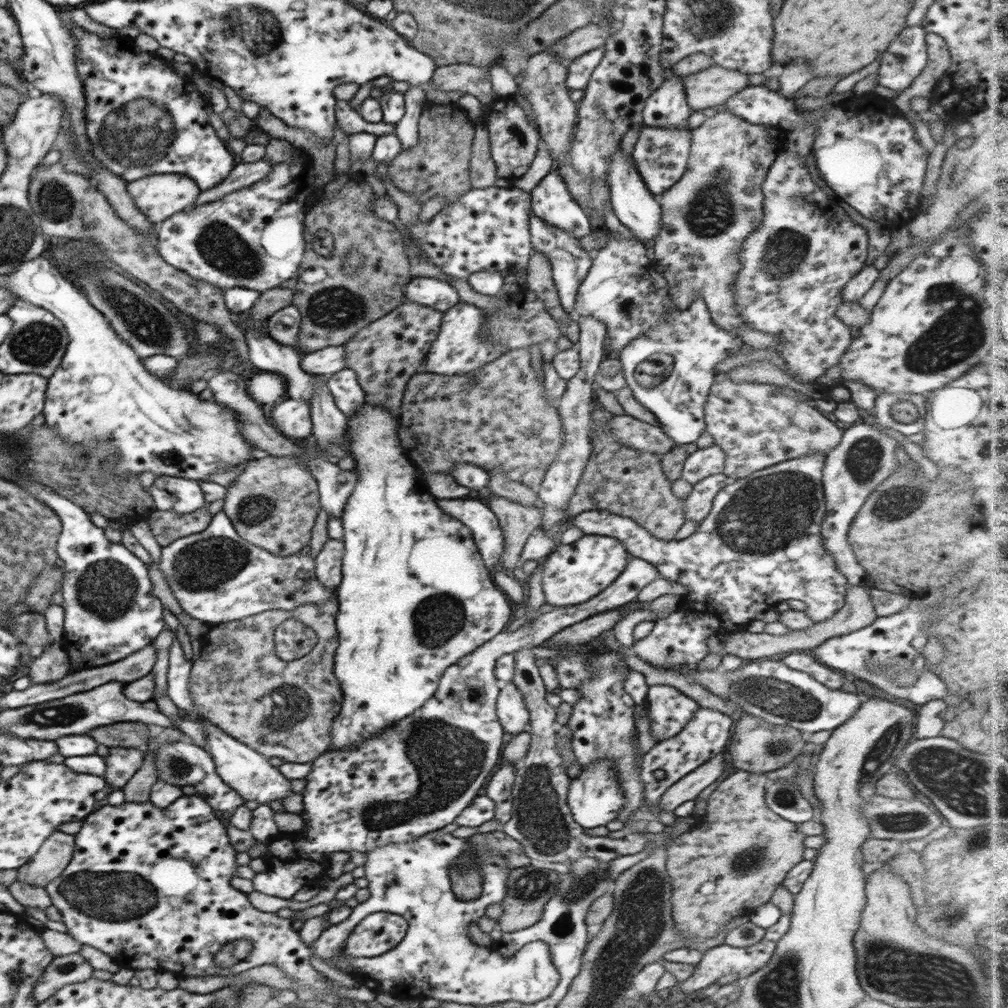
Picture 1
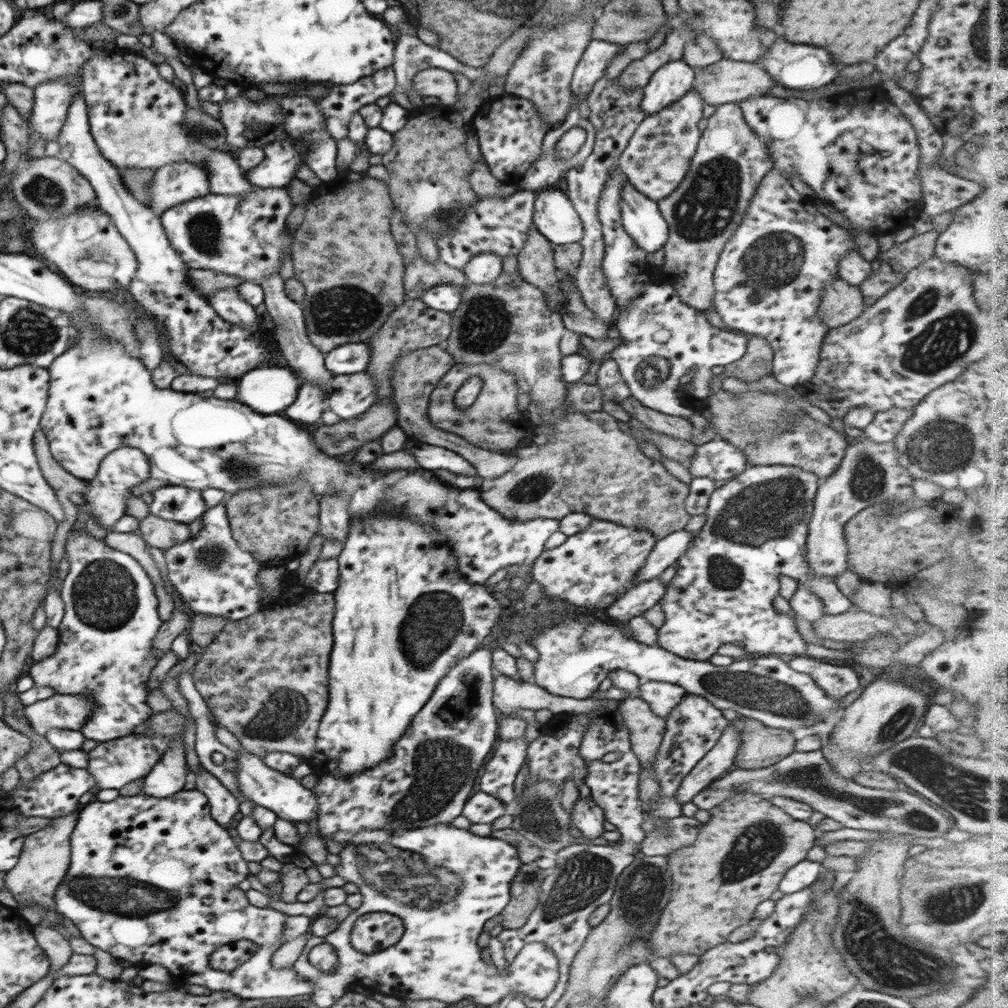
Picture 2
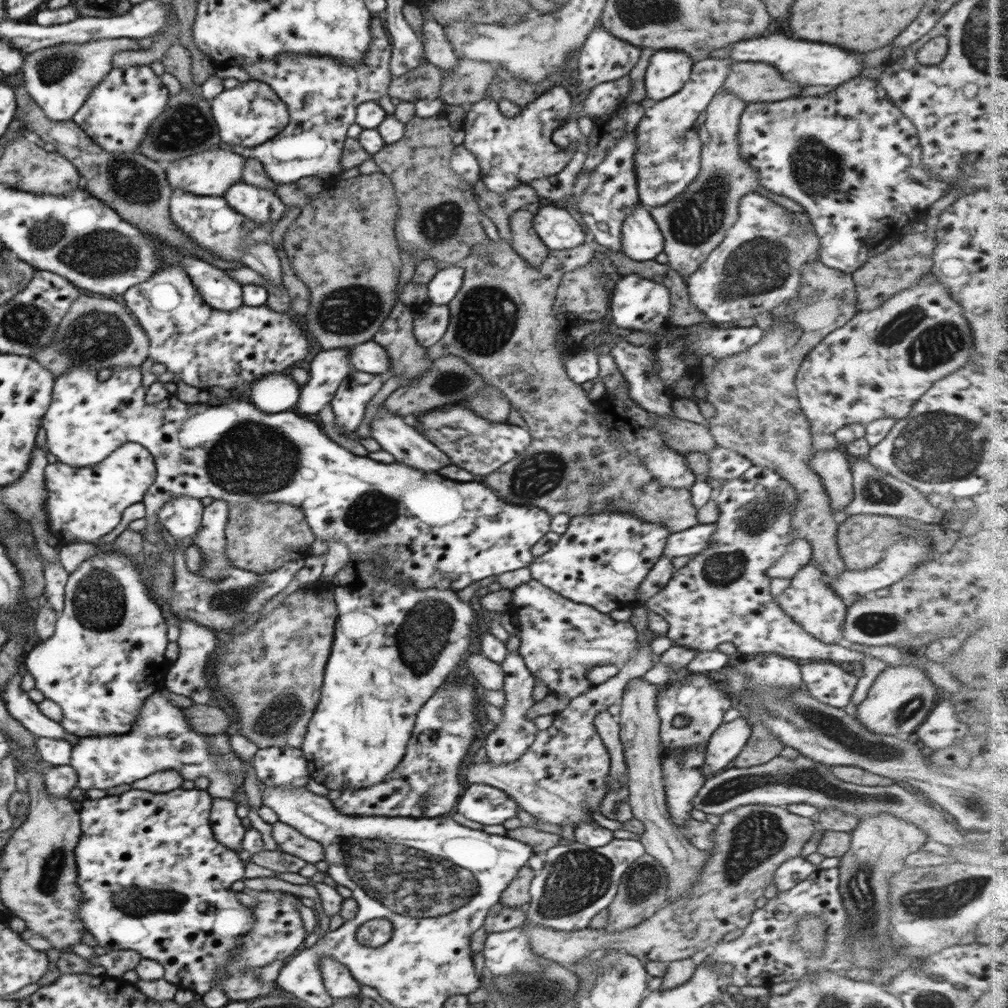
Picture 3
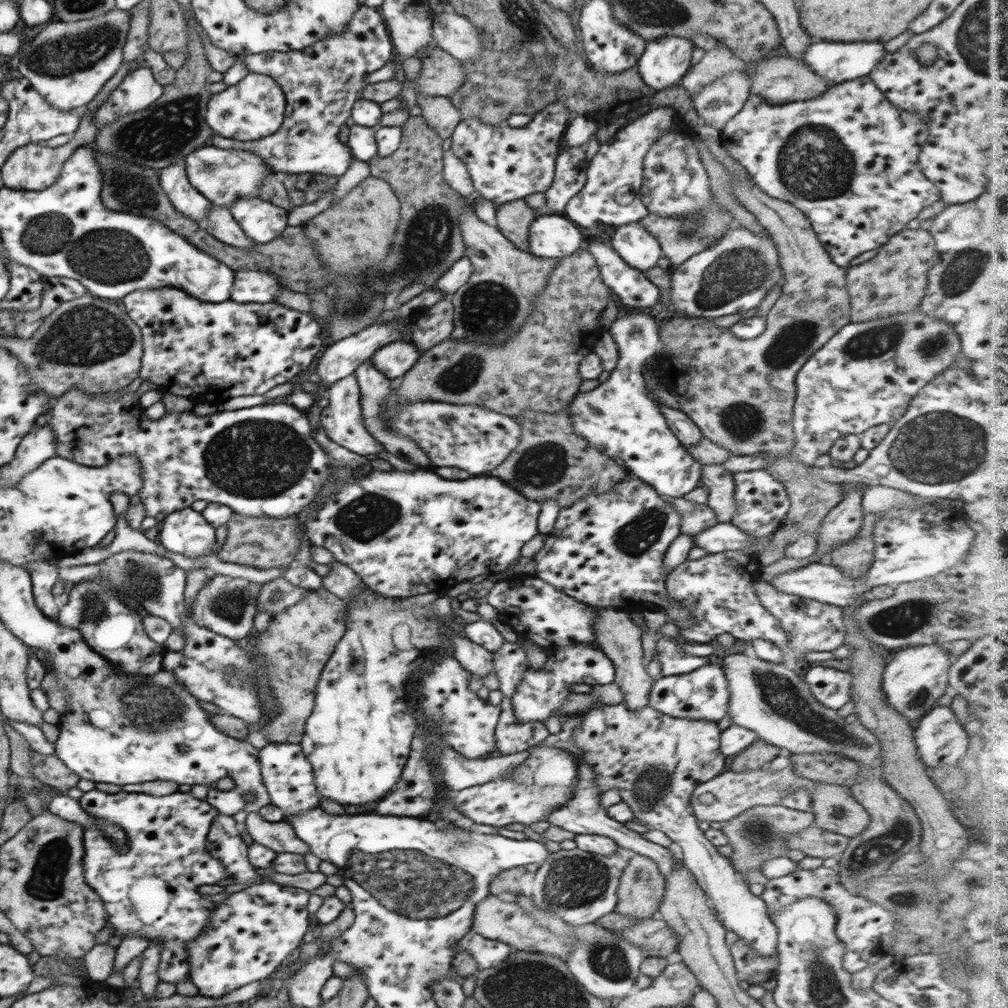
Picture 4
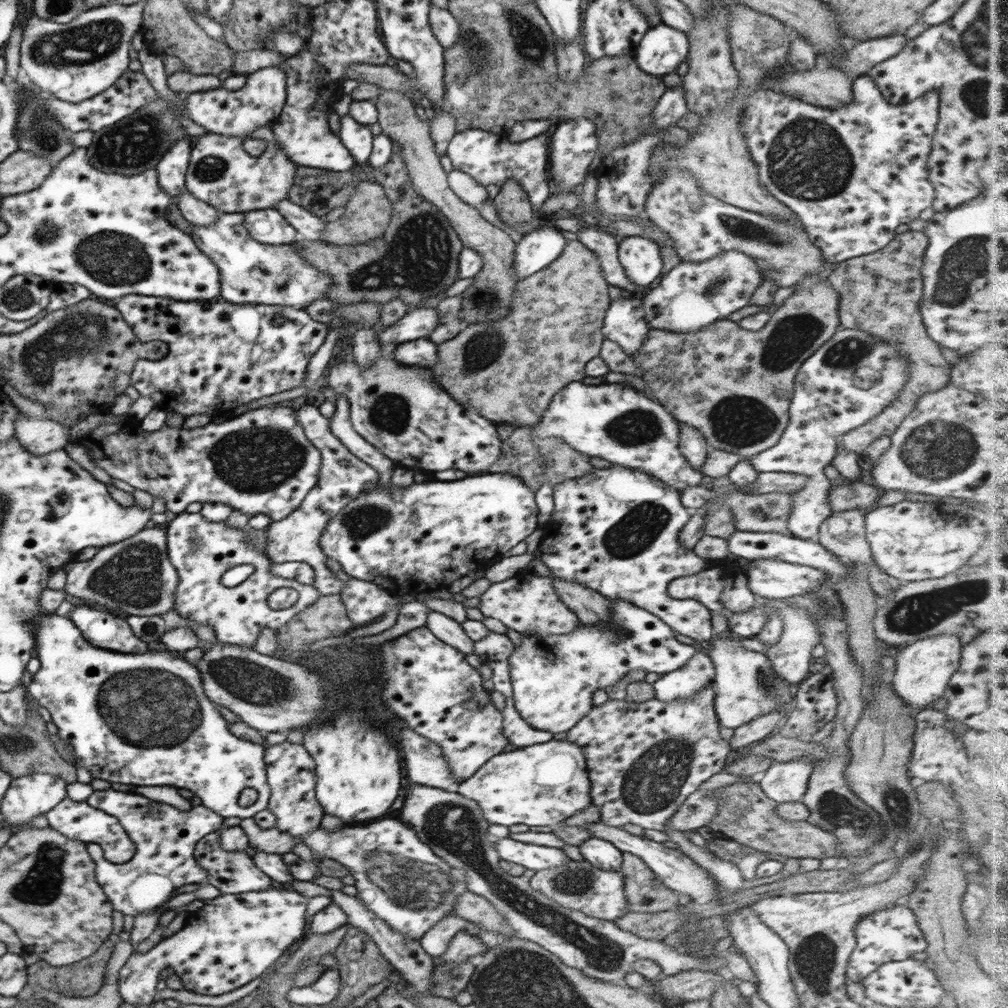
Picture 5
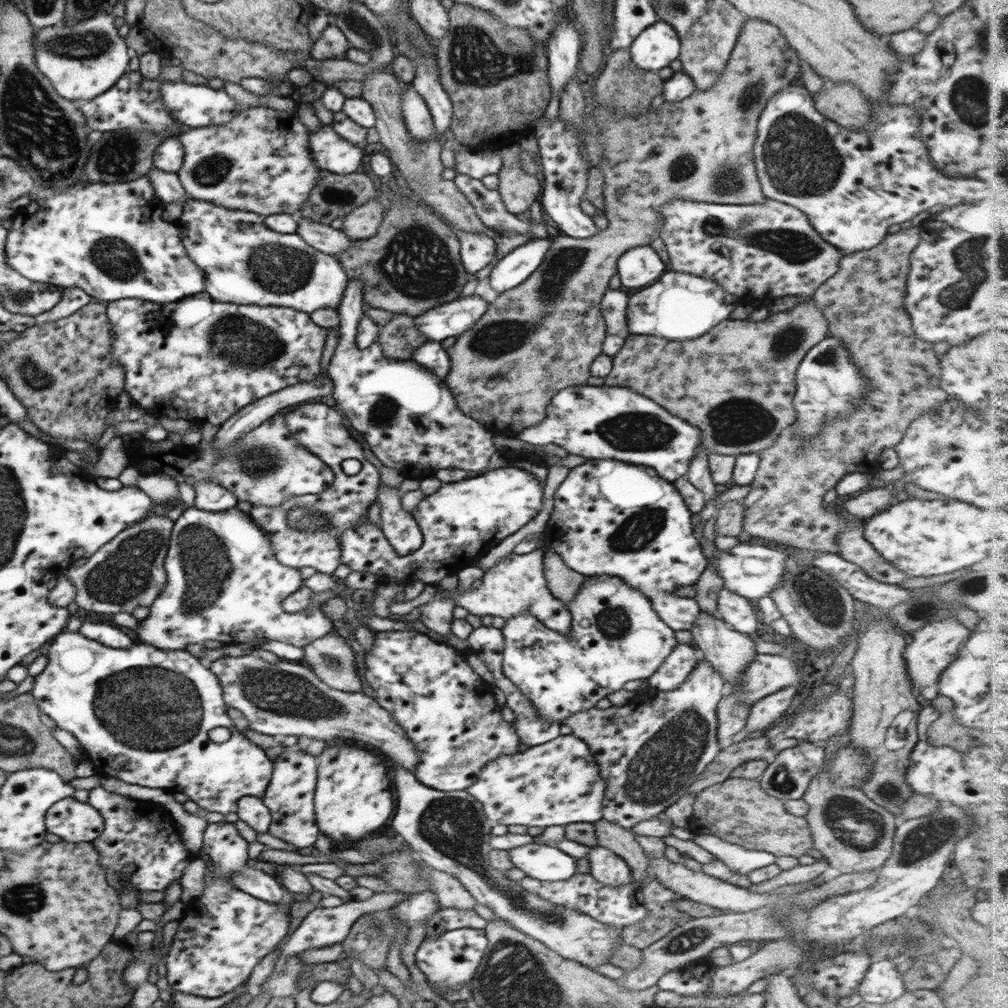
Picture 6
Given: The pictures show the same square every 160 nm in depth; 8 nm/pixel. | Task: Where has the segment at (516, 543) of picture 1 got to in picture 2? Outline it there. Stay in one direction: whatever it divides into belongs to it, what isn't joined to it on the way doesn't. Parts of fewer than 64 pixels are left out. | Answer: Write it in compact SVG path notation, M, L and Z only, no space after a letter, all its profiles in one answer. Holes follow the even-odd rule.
M516 269L514 272L502 271L492 282L490 282L490 284L467 284L463 288L463 291L461 291L461 303L459 304L459 307L451 313L451 320L451 333L445 340L443 347L445 351L452 356L455 362L468 364L469 366L474 364L490 364L494 368L502 368L504 372L513 374L513 377L521 387L522 392L531 392L531 402L539 404L539 408L541 408L543 413L542 416L540 416L542 426L546 427L546 425L554 425L554 435L552 435L552 440L550 440L546 446L540 446L536 454L530 456L530 458L521 458L519 456L519 462L514 464L514 468L510 468L508 472L505 472L506 474L504 474L504 476L500 476L500 478L496 478L496 480L484 480L484 482L482 482L479 491L481 492L481 498L484 503L500 512L504 518L517 521L529 521L533 518L551 518L559 521L571 512L583 512L584 514L589 514L598 519L604 519L622 526L651 532L657 540L685 528L691 517L691 514L688 514L685 507L685 501L689 494L688 484L680 482L680 480L674 478L672 474L669 474L662 463L652 460L652 458L647 458L641 452L639 444L634 441L630 435L626 435L620 431L618 428L618 421L616 418L610 416L610 414L602 411L594 413L571 412L570 414L564 412L563 402L565 402L565 396L569 393L569 388L568 383L561 375L561 360L563 359L563 354L559 349L559 344L563 337L563 333L567 328L564 326L560 312L550 310L549 306L546 304L545 294L537 286L527 283ZM564 470L566 470L566 474L574 474L574 478L572 478L574 482L580 478L582 484L590 484L588 488L594 488L594 490L604 490L604 488L608 488L608 486L616 486L616 484L624 486L626 490L624 490L624 492L618 490L618 492L608 492L608 494L594 494L594 492L576 492L576 486L574 486L574 492L564 492Z

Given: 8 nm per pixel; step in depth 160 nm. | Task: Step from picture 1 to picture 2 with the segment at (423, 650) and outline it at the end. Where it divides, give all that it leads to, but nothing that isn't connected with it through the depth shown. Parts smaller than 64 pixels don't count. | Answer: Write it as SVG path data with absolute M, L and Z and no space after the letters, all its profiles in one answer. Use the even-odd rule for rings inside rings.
M401 508L401 512L379 509L379 512L373 512L365 518L355 518L349 524L346 542L337 557L340 580L338 588L333 592L335 613L333 616L333 647L329 658L329 669L327 670L329 674L328 704L319 722L315 749L307 760L313 768L313 774L317 777L323 776L323 774L335 774L335 776L354 774L372 768L392 756L396 741L403 737L402 734L410 726L412 718L428 703L440 680L448 674L448 671L459 660L478 650L482 640L490 634L490 630L500 620L502 608L506 604L491 588L467 580L466 576L459 574L459 570L456 572L458 559L452 558L454 548L446 546L444 538L440 538L438 534L439 532L434 532L430 528L430 524L422 526L419 520L412 520L408 509L403 510L403 508Z

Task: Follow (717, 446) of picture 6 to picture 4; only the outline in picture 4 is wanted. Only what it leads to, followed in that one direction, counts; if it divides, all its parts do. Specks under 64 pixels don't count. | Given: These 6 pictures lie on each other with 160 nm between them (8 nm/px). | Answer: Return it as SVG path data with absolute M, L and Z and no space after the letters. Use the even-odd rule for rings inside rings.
M734 177L732 186L736 200L756 217L758 223L765 228L775 242L779 254L779 265L785 275L782 293L769 313L764 316L767 319L765 331L754 339L739 339L732 334L730 327L718 328L712 324L711 319L704 317L674 316L661 322L659 324L661 344L656 352L658 353L658 369L660 369L658 379L662 378L660 381L670 388L669 391L679 401L678 411L691 418L706 439L728 450L731 455L764 456L770 462L764 470L772 473L785 486L791 502L790 510L784 519L784 525L772 535L769 546L766 546L759 556L761 565L769 566L781 560L787 546L806 533L814 535L819 545L819 528L822 519L844 499L842 496L844 486L814 479L811 473L814 467L796 461L792 455L792 446L796 440L793 404L795 403L797 372L812 356L812 353L822 348L840 328L850 322L851 302L845 279L848 269L831 261L830 255L824 250L812 225L793 204L768 196L750 177L748 180ZM668 364L675 364L676 368L680 368L677 376L673 373L670 375Z

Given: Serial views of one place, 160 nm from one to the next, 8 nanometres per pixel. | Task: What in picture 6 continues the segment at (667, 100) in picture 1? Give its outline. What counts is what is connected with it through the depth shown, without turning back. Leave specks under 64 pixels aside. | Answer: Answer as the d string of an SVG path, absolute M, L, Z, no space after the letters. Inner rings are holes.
M662 20L648 25L628 46L631 59L644 71L660 71L679 58L681 42L675 28Z

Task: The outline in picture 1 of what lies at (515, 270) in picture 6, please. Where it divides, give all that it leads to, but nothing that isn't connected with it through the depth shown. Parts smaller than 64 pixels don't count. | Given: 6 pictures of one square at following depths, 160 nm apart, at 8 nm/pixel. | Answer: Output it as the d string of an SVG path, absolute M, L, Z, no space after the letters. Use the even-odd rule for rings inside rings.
M555 169L529 193L532 213L544 223L570 232L576 238L592 233L587 214L574 200L564 179Z

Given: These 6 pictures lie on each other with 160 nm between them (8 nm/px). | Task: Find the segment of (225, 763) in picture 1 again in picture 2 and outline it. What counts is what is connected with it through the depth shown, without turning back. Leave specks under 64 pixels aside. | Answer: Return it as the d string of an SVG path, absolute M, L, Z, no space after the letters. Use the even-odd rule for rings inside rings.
M245 749L237 751L237 761L239 764L238 788L249 798L249 800L258 805L272 810L277 818L284 818L292 822L310 823L317 820L317 796L313 790L304 788L298 779L291 775L286 776L277 770L266 766L261 757L256 756Z

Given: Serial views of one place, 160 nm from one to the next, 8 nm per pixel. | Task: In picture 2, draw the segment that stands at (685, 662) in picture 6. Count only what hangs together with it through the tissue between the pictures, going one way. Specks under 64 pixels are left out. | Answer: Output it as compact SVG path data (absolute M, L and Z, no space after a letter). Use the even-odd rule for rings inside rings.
M687 694L678 704L678 708L670 711L665 718L666 732L653 771L660 783L659 798L651 808L650 818L673 819L682 816L682 803L675 801L675 794L682 779L695 767L695 764L716 744L723 730L731 723L722 715L722 710L715 708L706 698ZM681 720L681 721L678 721Z

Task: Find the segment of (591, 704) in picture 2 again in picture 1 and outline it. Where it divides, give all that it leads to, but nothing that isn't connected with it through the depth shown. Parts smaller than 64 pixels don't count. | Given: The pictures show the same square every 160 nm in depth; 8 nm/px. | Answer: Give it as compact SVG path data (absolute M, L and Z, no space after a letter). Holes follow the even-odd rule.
M508 683L499 690L496 714L507 737L528 730L529 710L520 693L514 683Z

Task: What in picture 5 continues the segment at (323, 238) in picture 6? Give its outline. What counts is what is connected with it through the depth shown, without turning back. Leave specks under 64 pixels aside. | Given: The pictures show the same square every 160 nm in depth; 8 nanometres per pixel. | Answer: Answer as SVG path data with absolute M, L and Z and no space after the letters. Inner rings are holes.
M286 198L277 202L275 208L284 216L284 219L290 223L304 240L319 240L325 229L323 218L313 216L308 210L294 204Z

